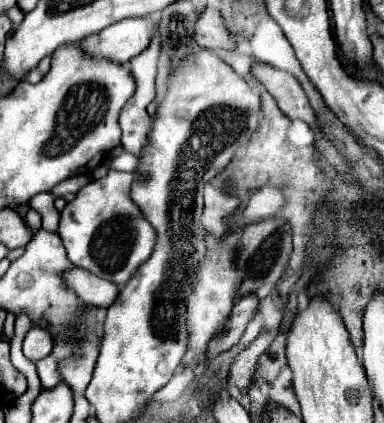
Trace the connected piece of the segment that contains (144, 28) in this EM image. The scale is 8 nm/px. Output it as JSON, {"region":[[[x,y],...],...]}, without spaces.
{"region":[[[151,17],[123,19],[101,33],[85,37],[81,41],[81,49],[89,57],[101,57],[125,65],[131,61],[131,57],[147,49],[153,27],[155,21]]]}

